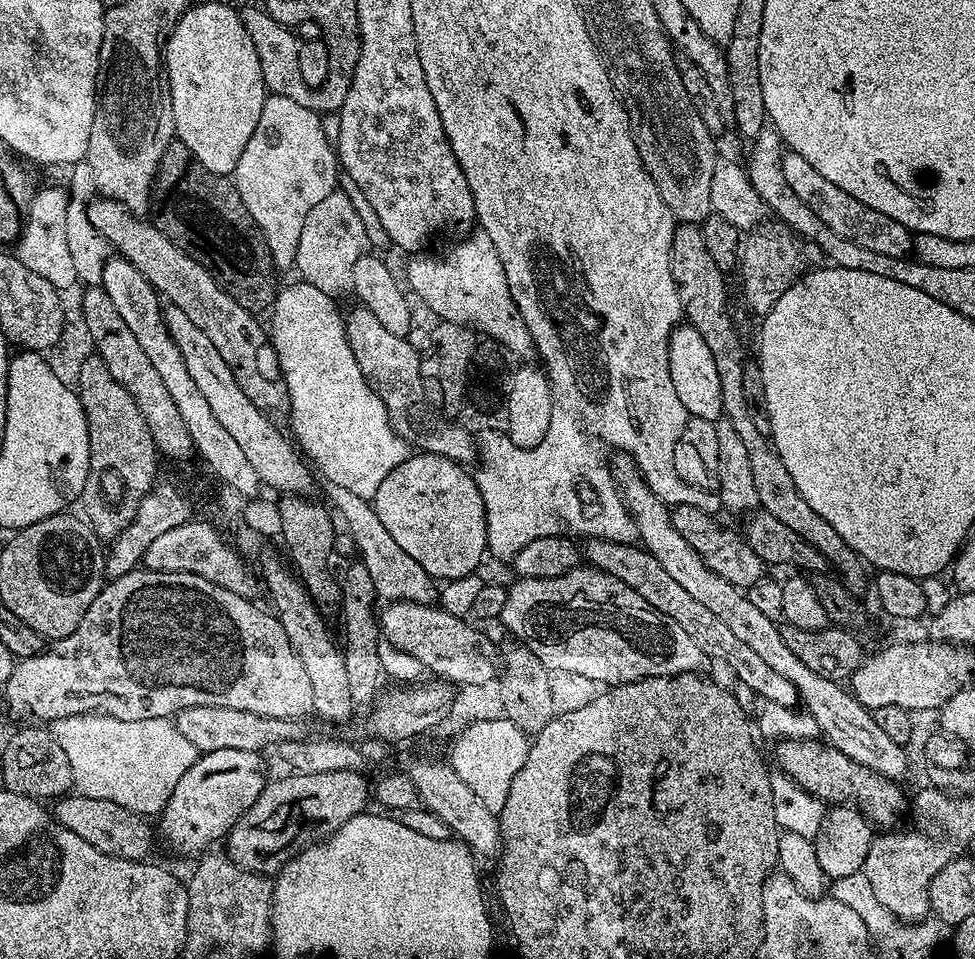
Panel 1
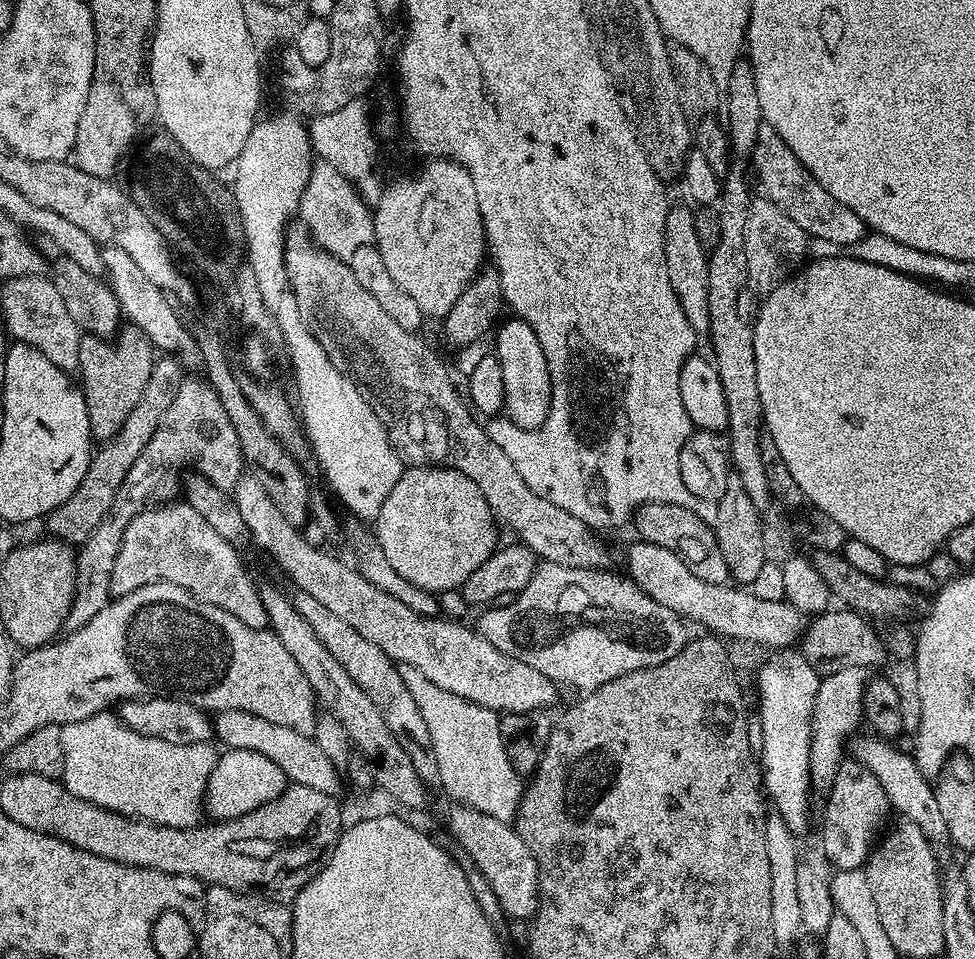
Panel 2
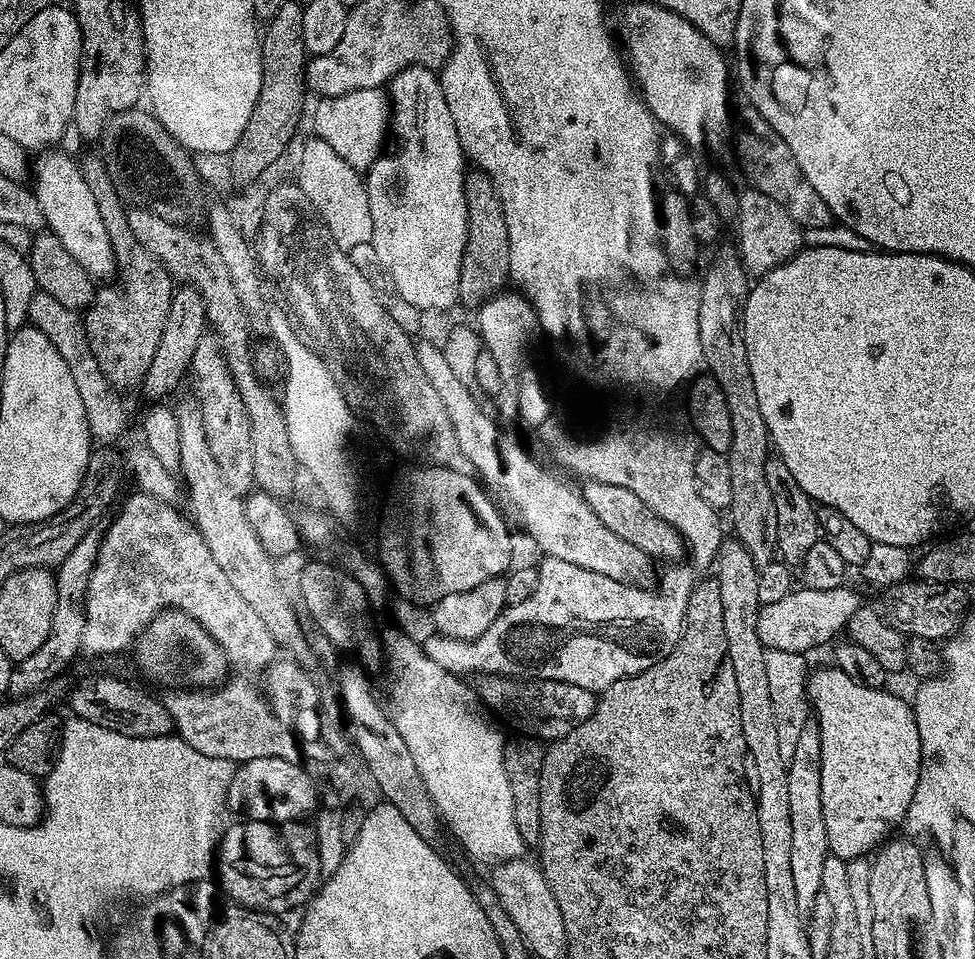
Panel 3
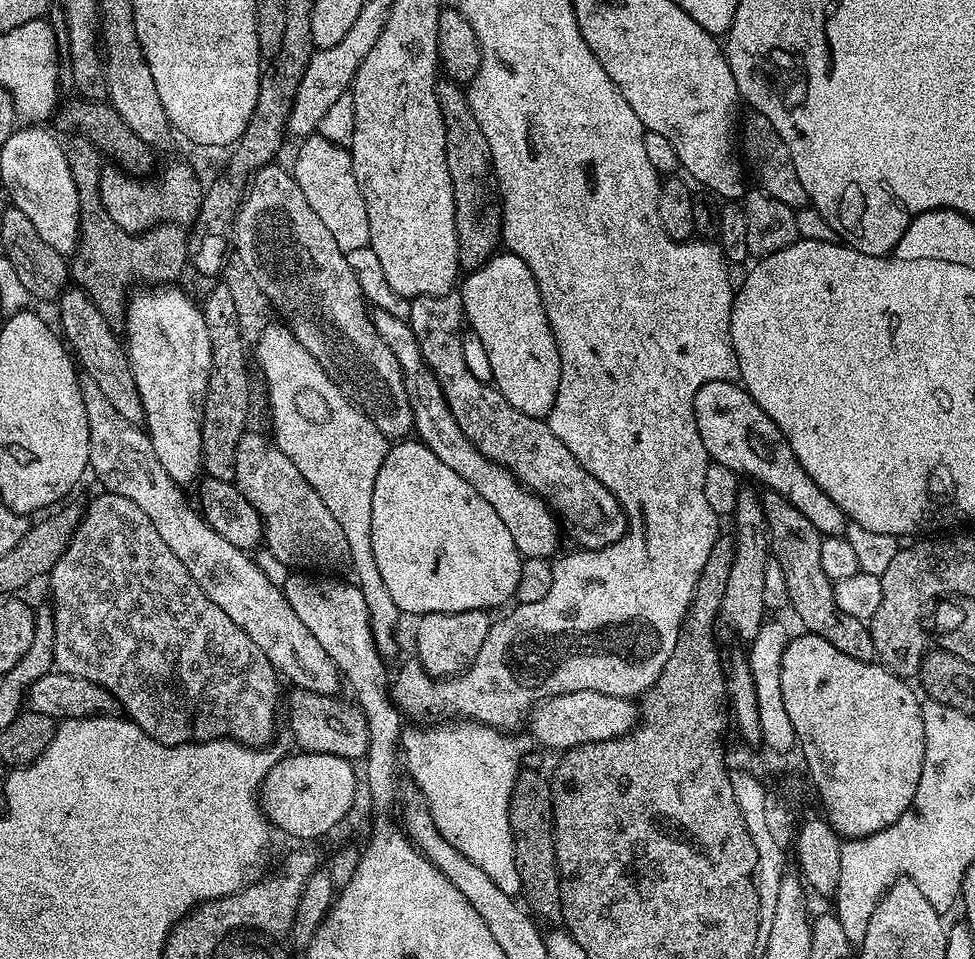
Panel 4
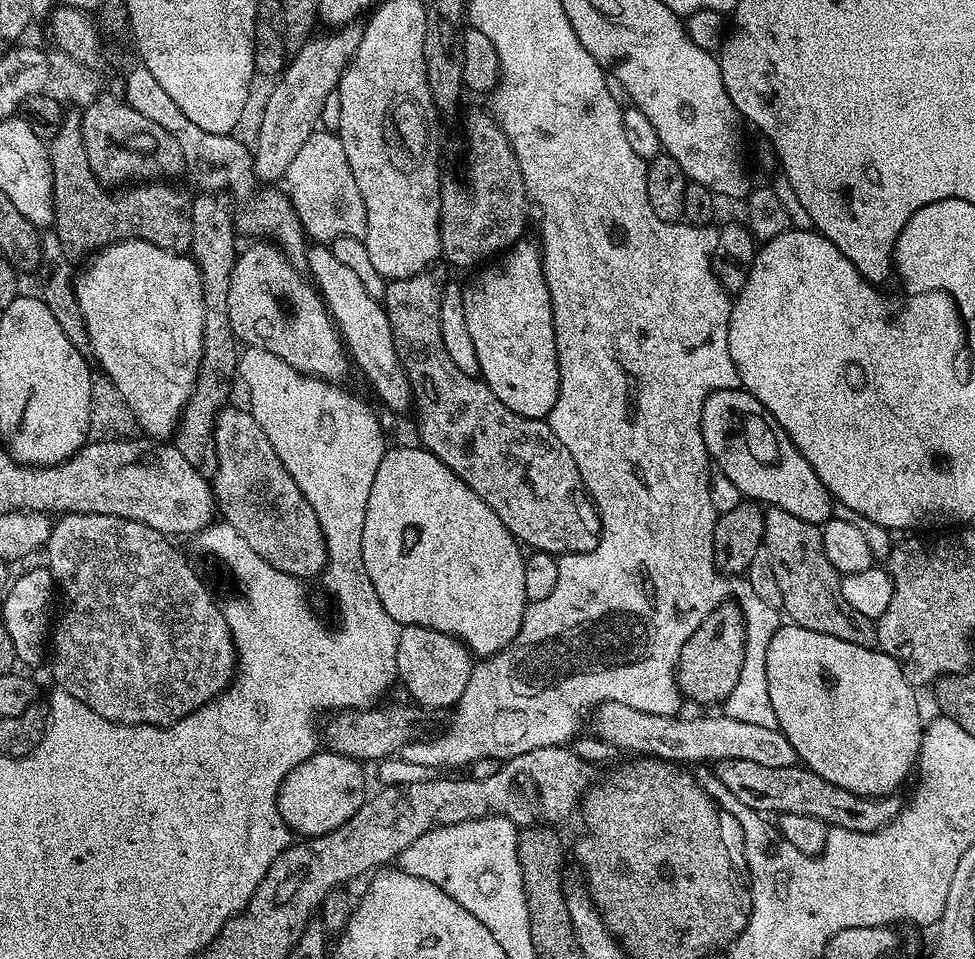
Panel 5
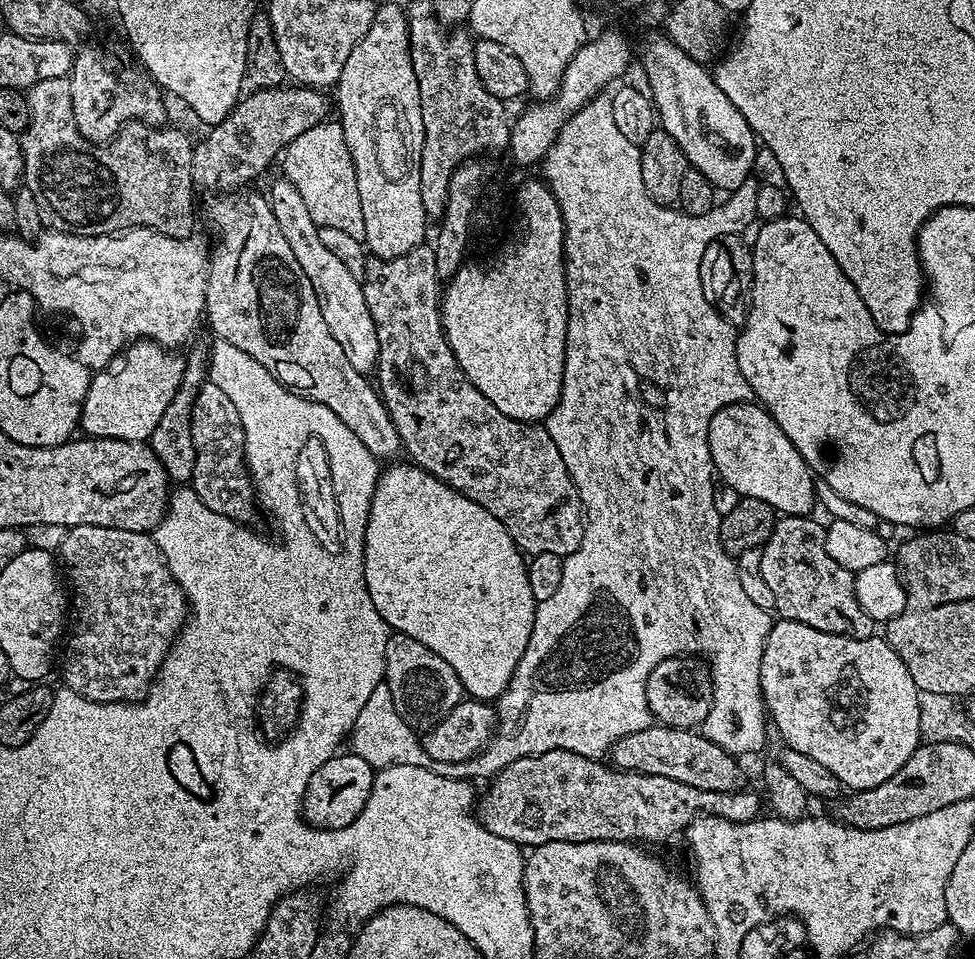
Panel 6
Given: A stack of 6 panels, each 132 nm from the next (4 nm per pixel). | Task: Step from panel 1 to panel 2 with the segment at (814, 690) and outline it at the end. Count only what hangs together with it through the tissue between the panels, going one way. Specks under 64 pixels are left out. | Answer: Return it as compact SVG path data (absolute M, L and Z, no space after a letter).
M867 734L861 740L853 739L850 744L851 755L882 782L882 790L886 790L891 811L901 812L903 819L918 826L922 834L932 843L933 849L940 850L943 844L949 843L946 822L942 818L942 810L938 810L938 798L933 781L918 770L915 759L896 748L891 748L889 741L884 738L877 738L875 735Z

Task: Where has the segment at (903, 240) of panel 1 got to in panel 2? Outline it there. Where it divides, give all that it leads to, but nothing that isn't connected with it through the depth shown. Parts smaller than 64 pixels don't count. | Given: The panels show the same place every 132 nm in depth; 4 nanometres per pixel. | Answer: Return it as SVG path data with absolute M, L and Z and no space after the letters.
M765 123L760 125L758 142L752 151L750 163L756 167L756 176L764 187L763 195L786 210L786 214L790 214L790 218L794 218L794 222L798 222L798 226L802 226L809 237L826 238L826 242L842 242L847 246L865 236L866 226L862 218L858 218L858 214L854 214L850 206L842 206L842 202L838 202L838 198L834 198L830 190L817 182L810 170L806 170L806 166L798 162L794 150L790 150L790 146L782 142L774 126Z

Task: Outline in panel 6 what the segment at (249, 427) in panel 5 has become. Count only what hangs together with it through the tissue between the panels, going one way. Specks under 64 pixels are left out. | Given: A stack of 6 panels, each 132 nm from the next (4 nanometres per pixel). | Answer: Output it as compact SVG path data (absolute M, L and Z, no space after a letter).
M207 381L200 388L192 408L191 436L194 438L196 462L190 486L208 510L229 517L237 523L252 521L258 510L255 484L248 475L245 456L245 431L234 402L227 393Z

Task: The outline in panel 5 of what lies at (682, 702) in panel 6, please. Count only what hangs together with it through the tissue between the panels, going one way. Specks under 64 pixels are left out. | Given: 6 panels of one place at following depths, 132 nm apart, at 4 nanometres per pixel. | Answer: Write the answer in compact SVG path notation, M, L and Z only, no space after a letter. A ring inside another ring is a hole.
M735 603L719 606L690 634L674 660L674 684L688 700L696 704L716 704L727 700L738 686L744 661L744 613ZM676 672L676 676L675 676Z

